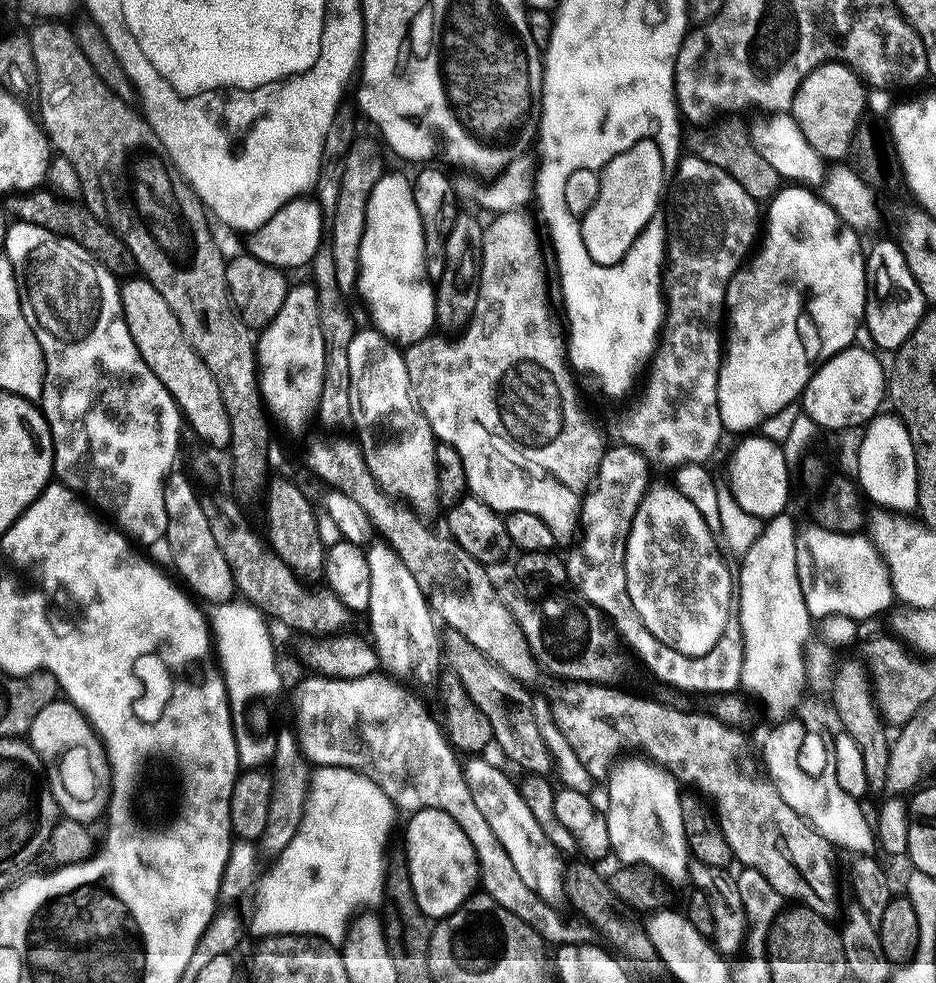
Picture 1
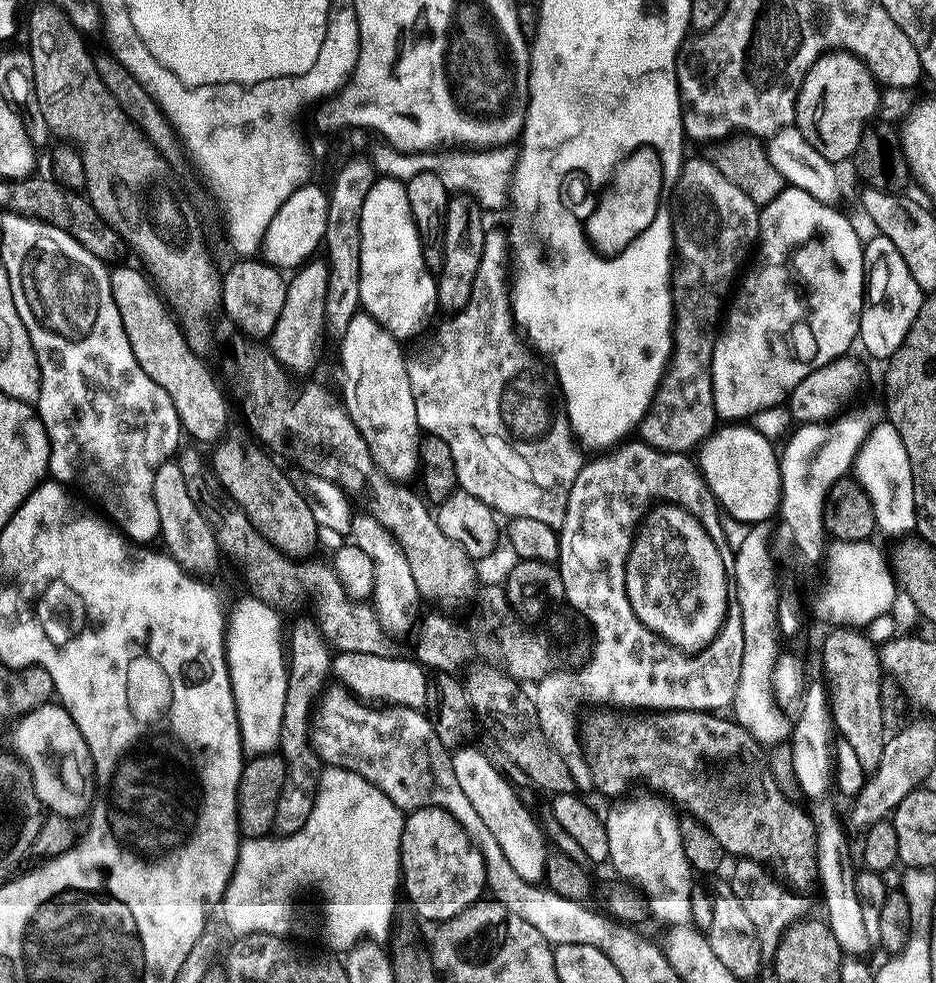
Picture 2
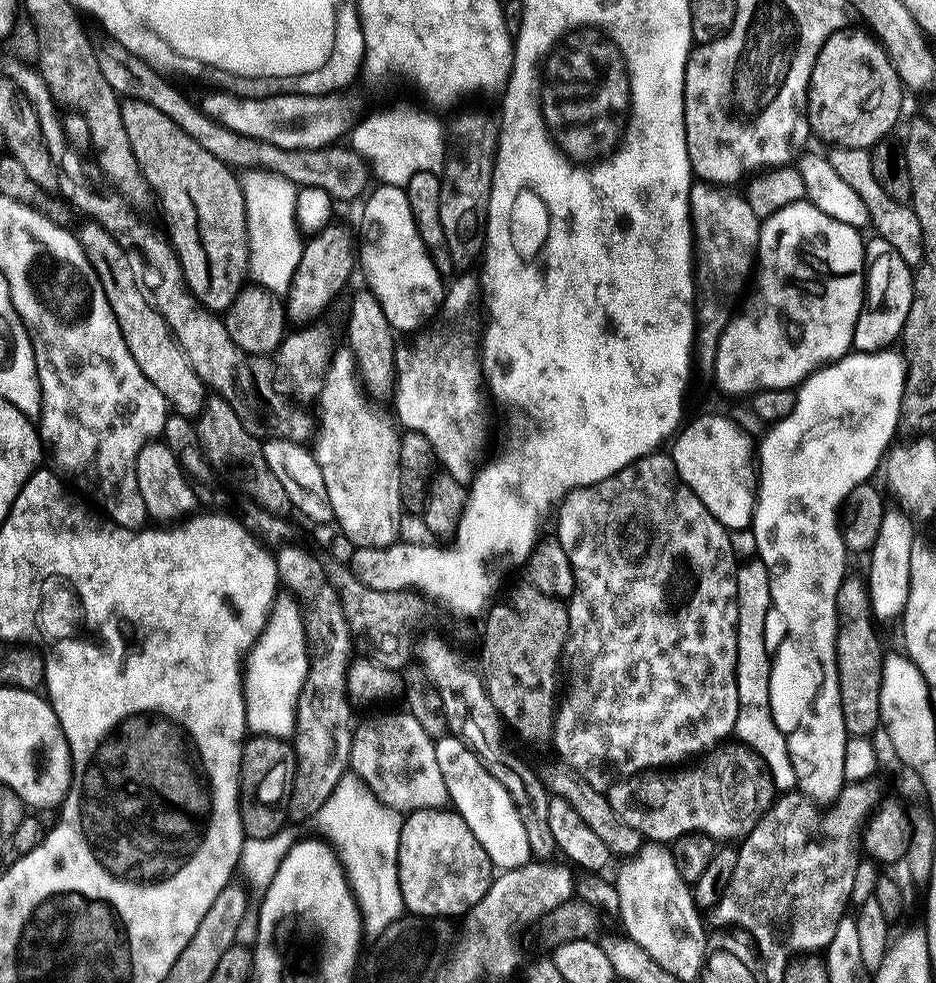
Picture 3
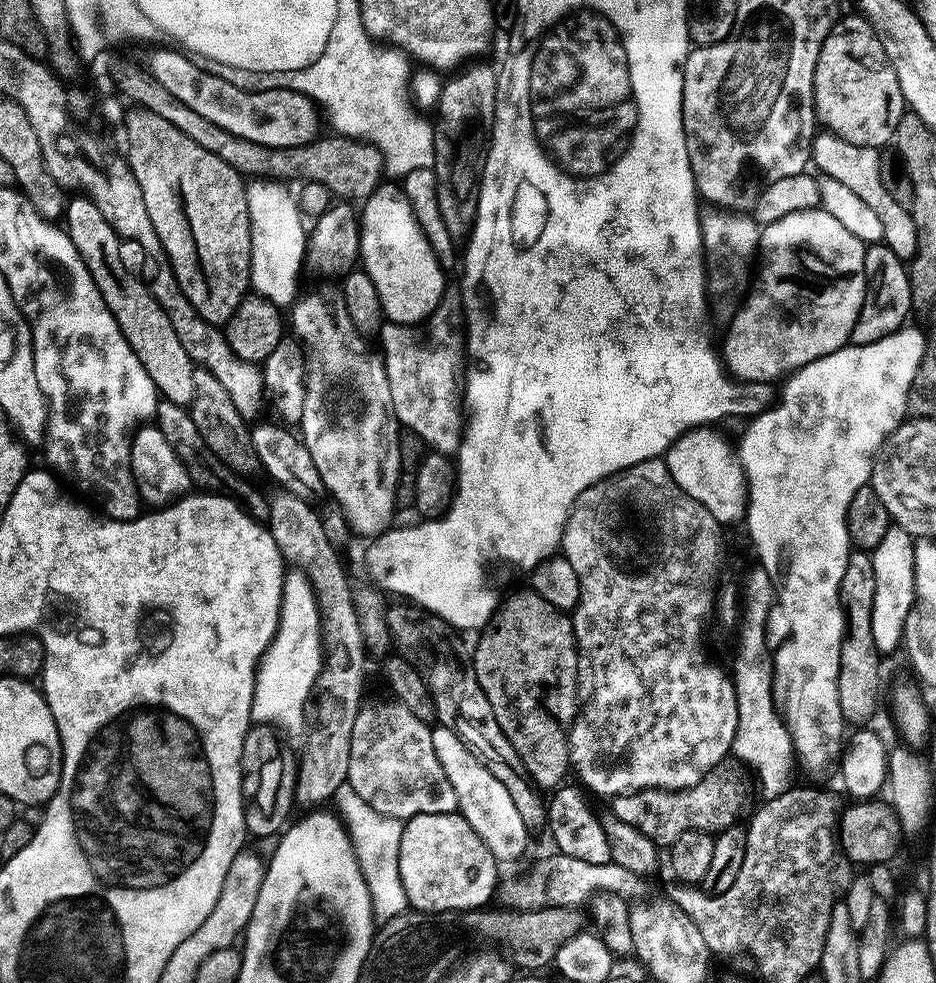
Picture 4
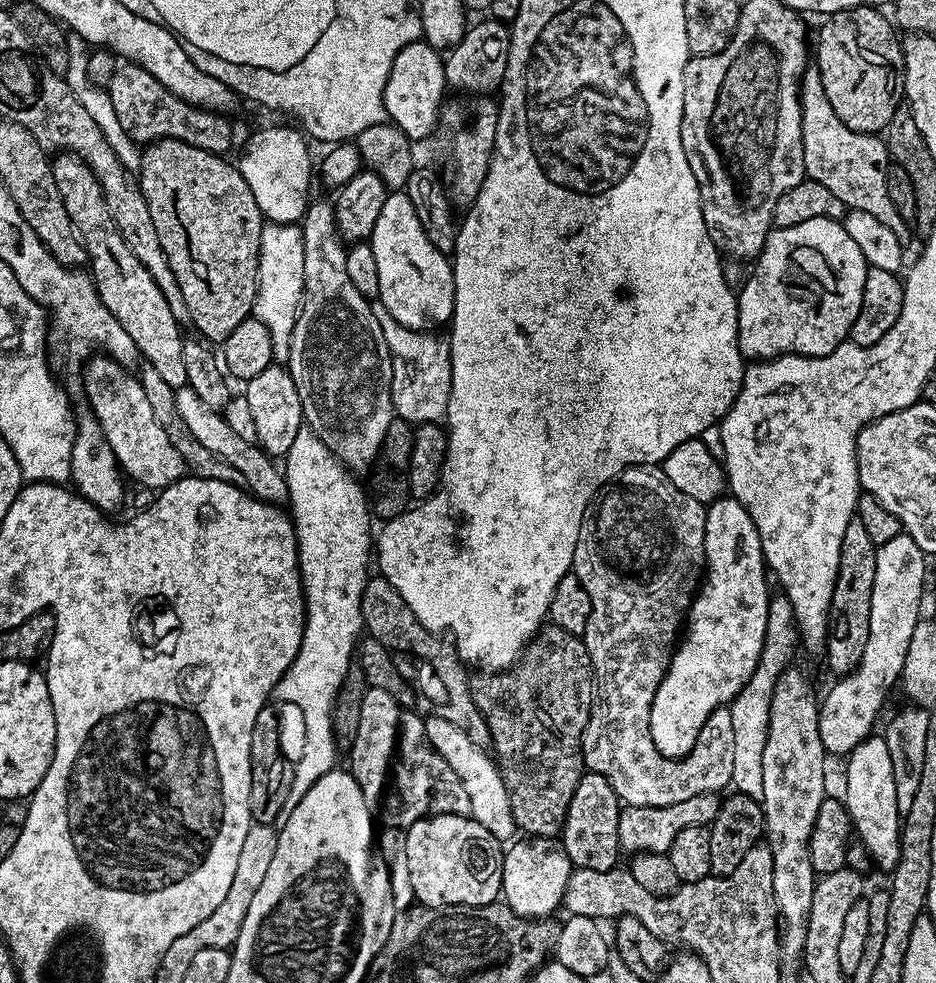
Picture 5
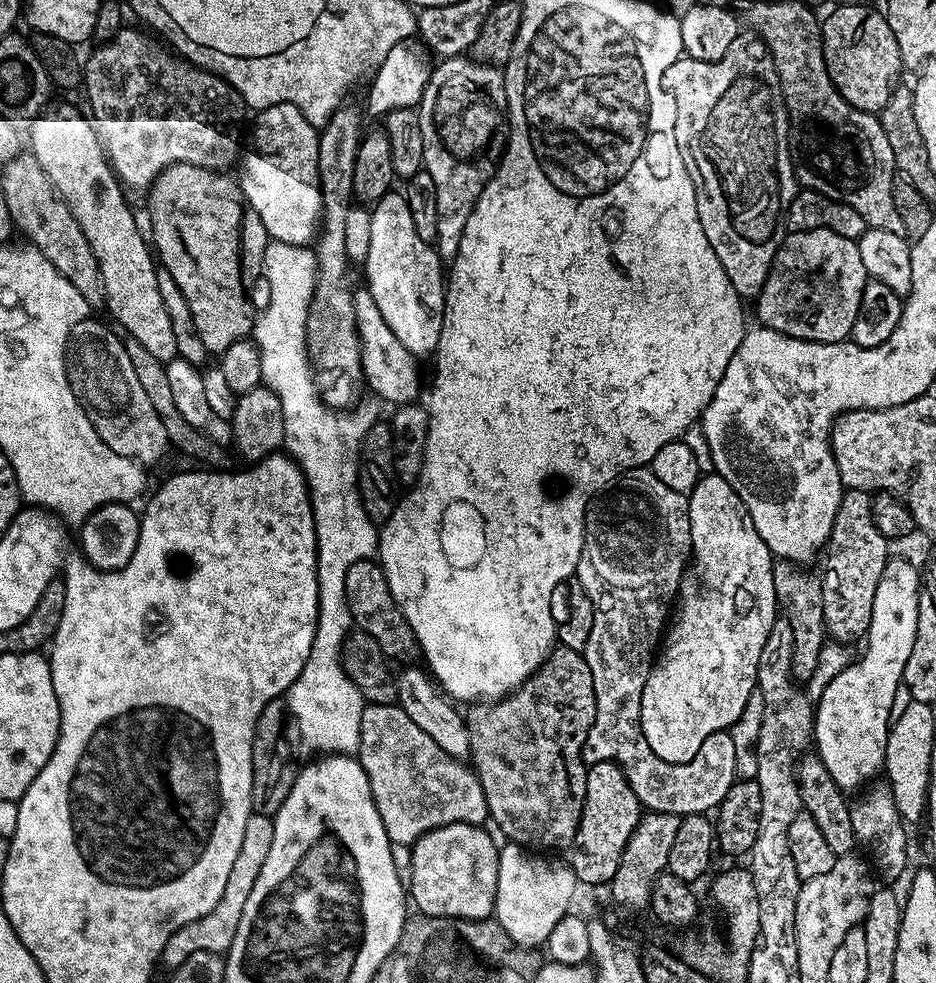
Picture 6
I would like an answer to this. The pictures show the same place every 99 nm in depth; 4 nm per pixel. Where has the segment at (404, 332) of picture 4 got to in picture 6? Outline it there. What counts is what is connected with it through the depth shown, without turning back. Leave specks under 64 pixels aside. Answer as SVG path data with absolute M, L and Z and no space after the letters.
M357 287L352 293L352 305L356 315L356 335L360 348L359 371L362 373L363 383L376 396L389 400L392 406L411 404L420 392L420 372L416 369L417 357L411 356L394 338L394 334L386 326L378 306L374 306L374 298L368 293L367 287Z

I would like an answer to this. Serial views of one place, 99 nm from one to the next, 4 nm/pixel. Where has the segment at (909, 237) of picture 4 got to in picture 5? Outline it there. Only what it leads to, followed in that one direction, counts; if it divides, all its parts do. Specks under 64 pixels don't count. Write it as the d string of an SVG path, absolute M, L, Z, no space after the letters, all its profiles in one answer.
M815 66L805 68L804 75L800 78L800 109L802 110L802 154L804 155L804 170L807 179L814 182L822 182L822 186L826 186L826 190L830 190L830 194L834 194L834 198L838 198L844 203L845 209L874 214L874 218L878 218L878 222L882 222L882 226L890 226L890 230L894 230L894 234L901 242L907 241L908 228L910 232L909 221L901 218L898 210L894 210L894 202L890 202L890 194L886 186L886 178L888 177L888 169L890 167L887 143L879 135L871 132L855 132L854 130L850 130L850 126L846 126L846 122L842 122L842 118L838 118L838 114L834 114L834 106L830 106L830 102L826 102L826 92L822 90L820 71Z

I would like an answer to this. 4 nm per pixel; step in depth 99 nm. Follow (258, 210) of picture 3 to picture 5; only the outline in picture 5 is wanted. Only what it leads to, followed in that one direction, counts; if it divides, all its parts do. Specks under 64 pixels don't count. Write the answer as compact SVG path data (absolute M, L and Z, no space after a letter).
M265 223L260 230L260 270L258 273L258 295L254 305L255 319L261 320L270 330L272 354L277 361L288 359L288 350L292 347L292 330L296 314L300 311L304 295L304 234L296 224Z

